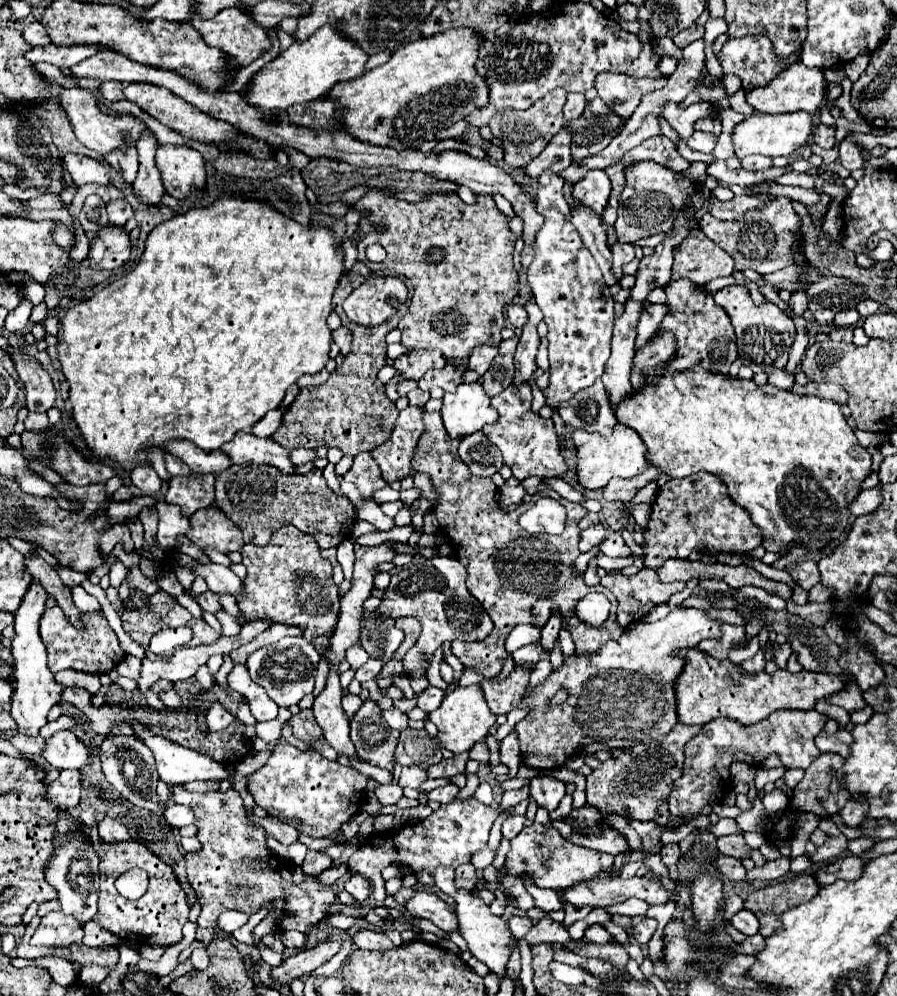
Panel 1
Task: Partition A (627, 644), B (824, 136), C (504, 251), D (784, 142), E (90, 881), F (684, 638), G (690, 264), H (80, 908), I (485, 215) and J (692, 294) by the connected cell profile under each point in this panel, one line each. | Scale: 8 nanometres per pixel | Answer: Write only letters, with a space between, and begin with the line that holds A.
A F
B
C I
D
E H
G
J

